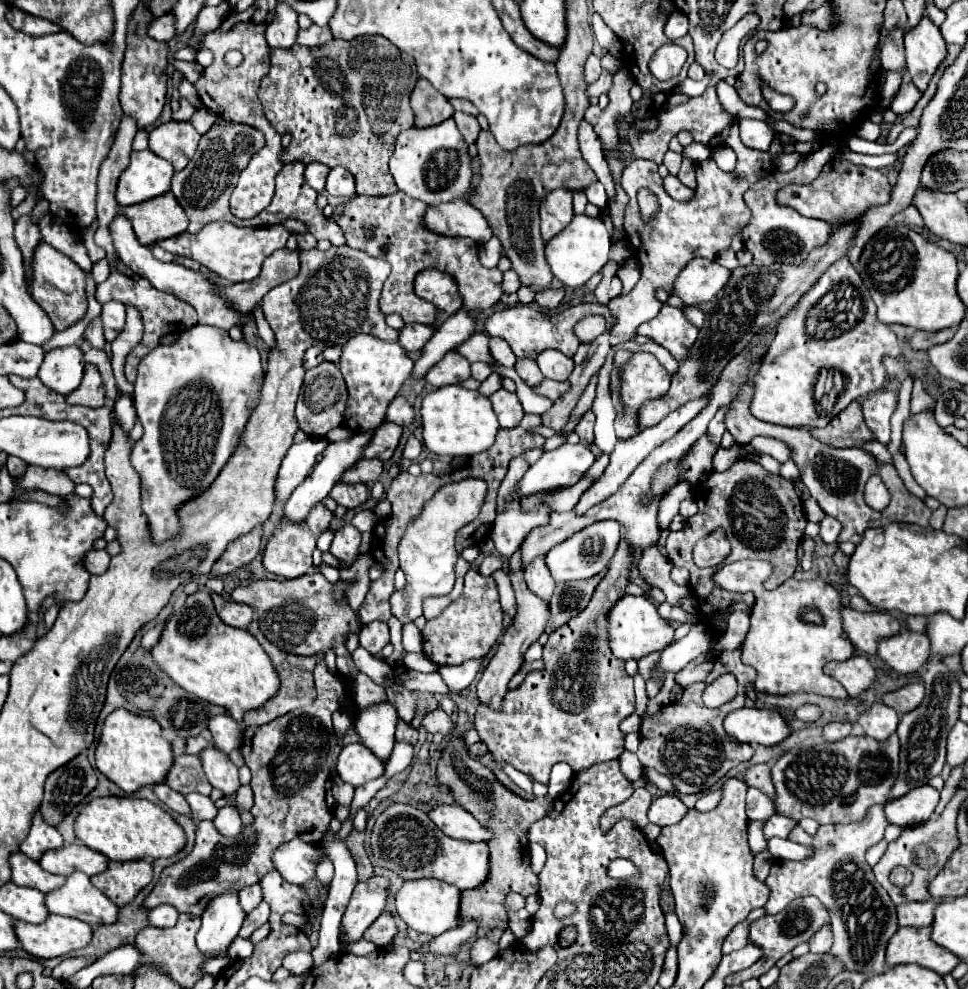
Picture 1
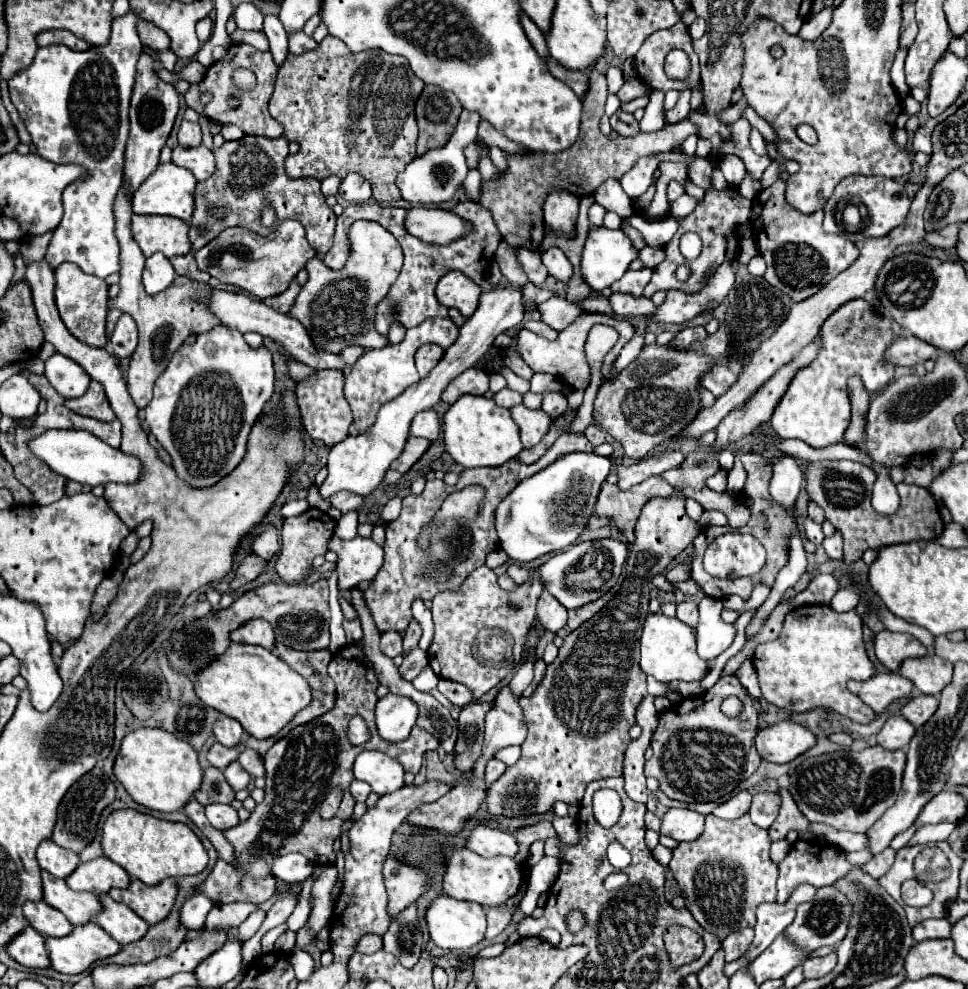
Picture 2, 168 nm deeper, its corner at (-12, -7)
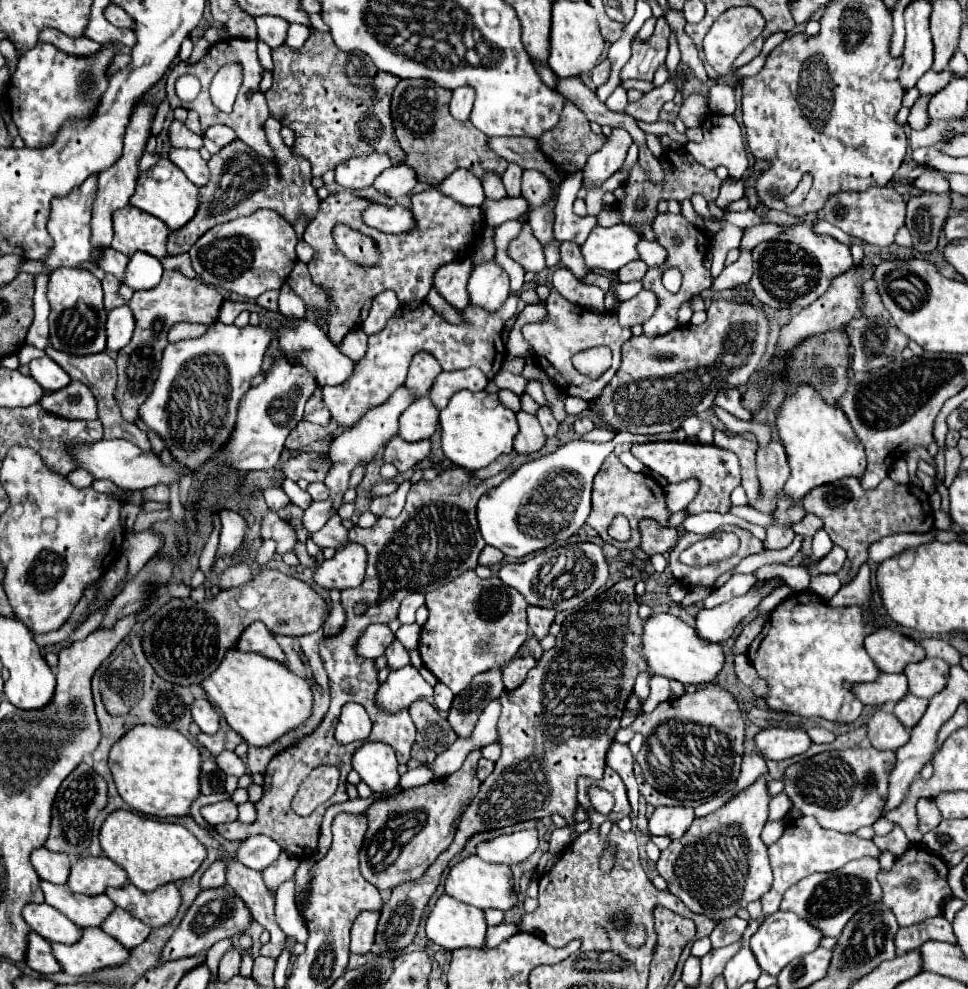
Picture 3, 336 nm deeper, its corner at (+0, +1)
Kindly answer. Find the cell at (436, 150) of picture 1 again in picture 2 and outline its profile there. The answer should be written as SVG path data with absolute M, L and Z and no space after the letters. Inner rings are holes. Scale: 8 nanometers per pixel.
M462 111L460 121L456 125L456 131L452 133L452 137L448 139L448 143L444 147L430 149L424 155L420 155L408 163L408 167L396 179L396 185L402 193L402 199L416 203L416 205L440 205L440 203L452 201L454 193L460 189L460 185L464 183L464 177L468 175L464 149L476 141L478 121L480 121L478 113Z

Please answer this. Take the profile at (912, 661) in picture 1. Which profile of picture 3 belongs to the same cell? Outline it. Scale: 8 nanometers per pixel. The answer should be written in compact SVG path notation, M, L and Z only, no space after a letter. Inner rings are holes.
M926 657L924 661L920 661L916 665L908 665L904 675L908 677L908 685L910 685L912 695L930 699L946 687L950 667L942 659Z

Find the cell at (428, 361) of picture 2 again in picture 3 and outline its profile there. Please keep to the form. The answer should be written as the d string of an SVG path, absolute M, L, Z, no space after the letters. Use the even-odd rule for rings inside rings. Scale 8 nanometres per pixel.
M418 353L418 357L412 359L412 363L410 363L410 371L408 371L408 379L406 379L406 389L416 399L426 395L432 389L432 385L434 385L434 381L436 381L440 371L442 371L440 363L432 355Z

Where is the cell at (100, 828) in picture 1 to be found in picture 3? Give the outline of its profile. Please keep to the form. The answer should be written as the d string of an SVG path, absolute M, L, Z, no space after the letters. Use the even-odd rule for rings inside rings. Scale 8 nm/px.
M122 809L110 813L104 821L100 829L100 845L104 855L120 865L128 873L130 883L144 893L154 891L160 885L192 877L206 859L206 847L182 825L146 819Z

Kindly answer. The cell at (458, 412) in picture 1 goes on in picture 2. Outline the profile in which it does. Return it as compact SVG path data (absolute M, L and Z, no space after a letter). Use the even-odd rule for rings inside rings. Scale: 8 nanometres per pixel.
M462 395L442 417L442 435L446 453L464 467L498 467L516 457L524 447L518 437L518 427L510 411L498 407L492 399L478 395Z

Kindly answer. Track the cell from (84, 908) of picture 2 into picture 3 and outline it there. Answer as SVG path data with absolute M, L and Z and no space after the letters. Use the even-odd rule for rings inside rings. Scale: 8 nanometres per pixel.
M42 881L42 891L46 895L46 903L56 907L58 911L64 911L68 919L72 919L78 927L100 927L102 921L116 909L114 901L106 895L100 897L84 897L78 893L72 893L66 885L52 885L48 881Z

